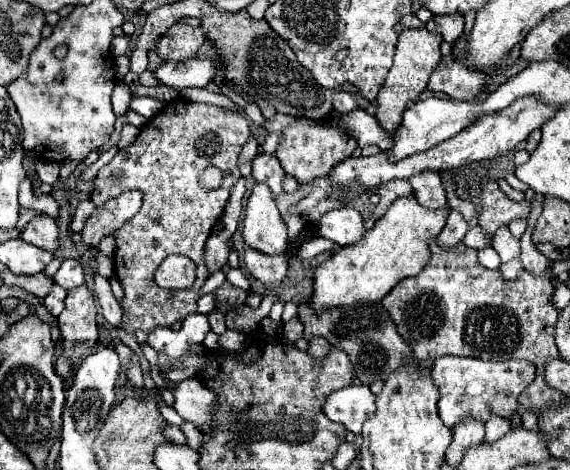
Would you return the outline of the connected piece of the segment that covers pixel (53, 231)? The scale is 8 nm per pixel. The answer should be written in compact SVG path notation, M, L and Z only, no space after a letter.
M37 215L33 217L25 229L21 231L21 239L25 239L27 243L33 243L41 249L47 249L47 251L55 251L59 241L57 241L57 235L59 235L59 229L57 229L57 223L47 217L47 215Z

